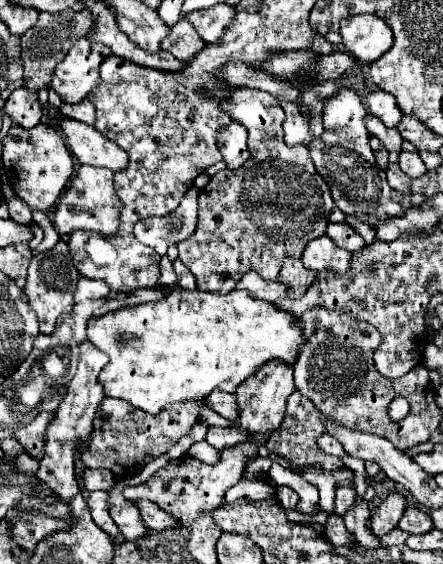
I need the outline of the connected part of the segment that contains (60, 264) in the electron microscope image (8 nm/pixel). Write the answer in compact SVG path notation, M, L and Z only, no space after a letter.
M60 240L52 250L48 250L46 254L38 254L36 258L32 258L30 262L30 270L28 270L28 282L26 282L26 296L30 302L30 308L36 312L38 322L40 322L40 332L42 334L50 334L56 330L56 320L62 312L70 312L74 306L74 290L76 284L80 280L80 274L72 262L70 250L66 246L64 240Z

